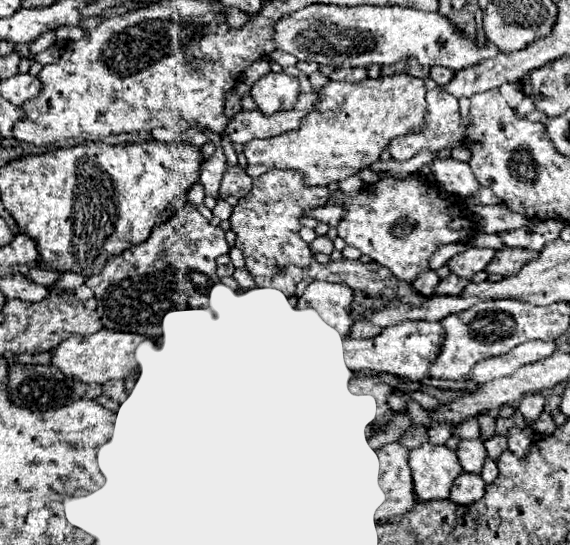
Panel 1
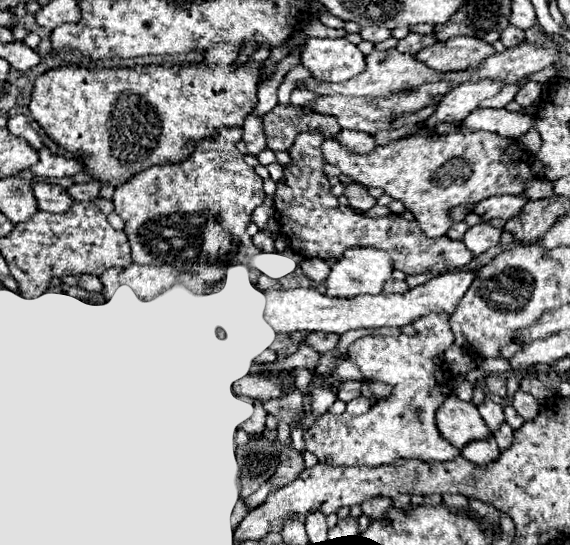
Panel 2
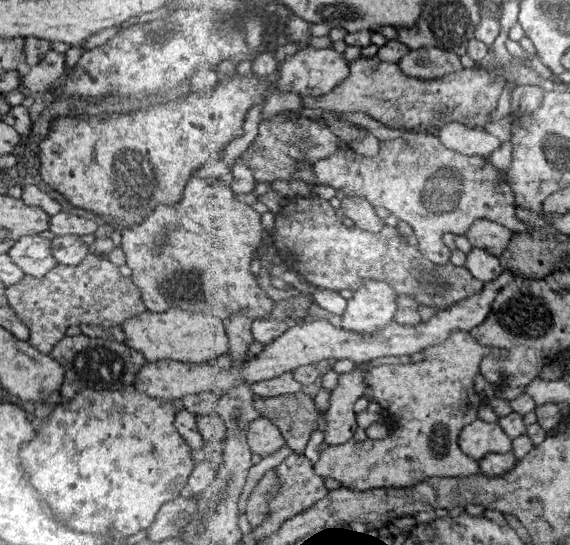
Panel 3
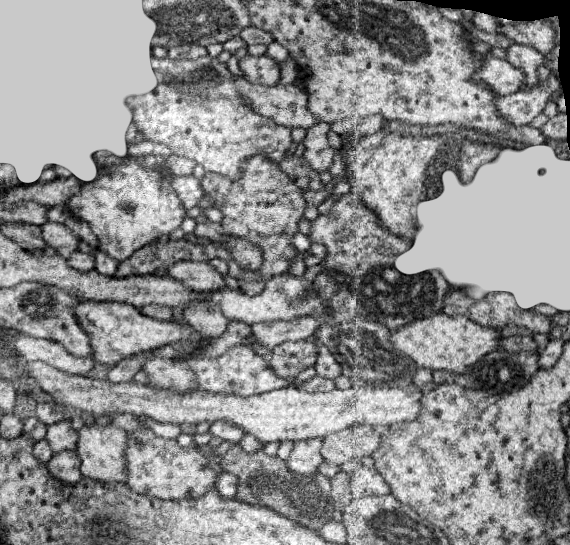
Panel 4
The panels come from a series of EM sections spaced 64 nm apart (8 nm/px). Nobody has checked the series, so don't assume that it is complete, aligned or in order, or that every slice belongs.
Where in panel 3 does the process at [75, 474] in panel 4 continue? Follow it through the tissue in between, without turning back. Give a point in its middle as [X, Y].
[493, 465]

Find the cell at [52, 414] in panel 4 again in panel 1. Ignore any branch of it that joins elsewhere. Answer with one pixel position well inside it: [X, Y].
[488, 424]

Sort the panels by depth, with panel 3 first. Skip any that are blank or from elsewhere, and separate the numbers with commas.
3, 2, 1, 4

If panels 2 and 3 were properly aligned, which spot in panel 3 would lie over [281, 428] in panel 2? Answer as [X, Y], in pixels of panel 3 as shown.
[298, 453]

